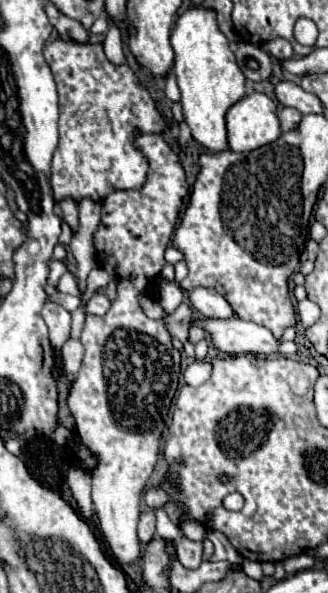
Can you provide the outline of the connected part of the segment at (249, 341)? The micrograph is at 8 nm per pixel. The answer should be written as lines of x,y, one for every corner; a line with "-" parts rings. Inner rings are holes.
240,317
232,319
194,319
202,329
206,329
212,335
214,347
218,347
226,355
274,355
278,353
280,339
272,335
266,327
244,321

